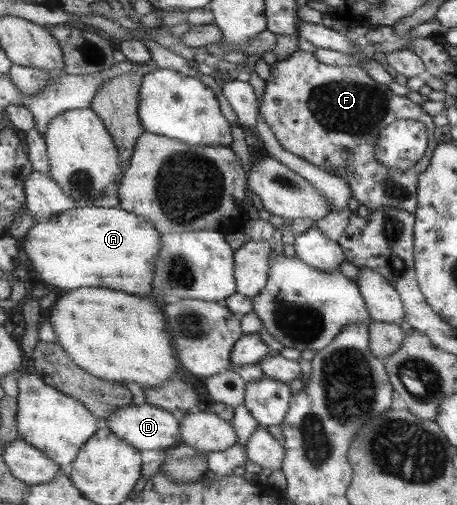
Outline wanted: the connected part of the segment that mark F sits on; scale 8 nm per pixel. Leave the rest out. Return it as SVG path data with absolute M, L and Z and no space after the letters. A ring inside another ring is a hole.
M301 50L295 51L290 59L283 60L277 61L271 66L271 78L266 82L265 93L260 103L260 114L280 145L298 157L343 178L351 189L352 197L359 204L366 206L370 212L393 207L394 209L405 209L415 214L418 209L418 187L421 174L425 169L429 169L433 153L440 144L435 139L435 123L433 123L432 115L427 114L421 105L415 105L411 99L402 97L394 93L387 85L374 81L362 67L326 65L314 53ZM409 117L419 119L422 123L429 125L427 151L423 155L423 159L407 171L385 167L381 161L377 160L377 153L375 153L377 139L383 129L386 129L391 123L401 119L409 119ZM337 147L347 149L347 153L351 155L351 162L345 168L330 169L327 157Z

